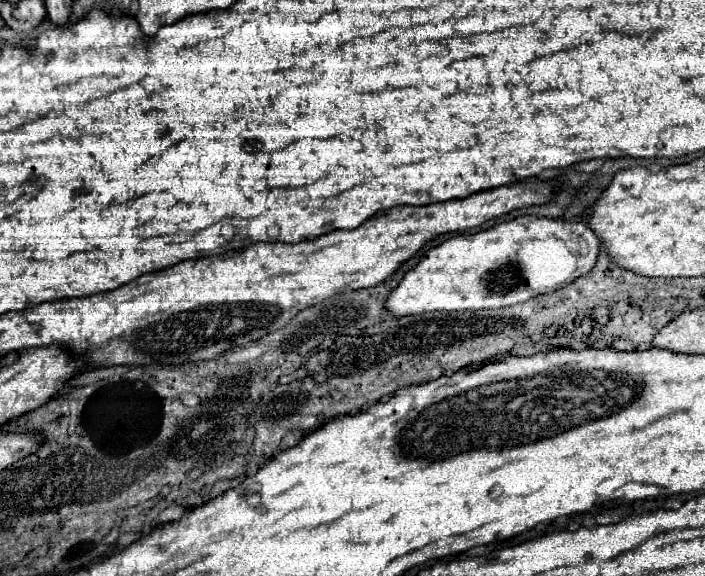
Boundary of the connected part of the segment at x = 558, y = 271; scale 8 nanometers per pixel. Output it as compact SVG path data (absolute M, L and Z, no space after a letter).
M522 215L512 221L502 221L486 231L462 233L446 239L444 243L428 249L420 261L406 271L400 285L388 295L384 307L394 317L418 315L428 311L480 311L502 309L508 305L524 303L536 295L552 293L574 279L586 275L598 257L598 237L582 221L554 221L546 217Z

